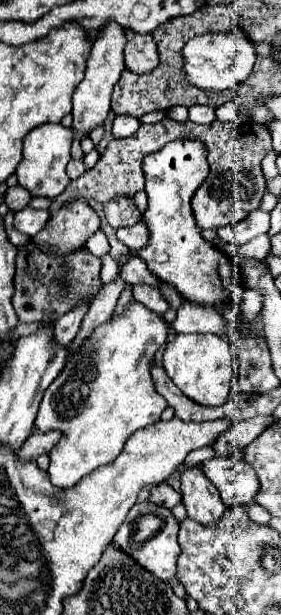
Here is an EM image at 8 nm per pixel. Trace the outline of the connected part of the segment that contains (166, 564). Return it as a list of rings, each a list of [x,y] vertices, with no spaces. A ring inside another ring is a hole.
[[[150,501],[136,503],[136,505],[130,509],[130,513],[126,515],[122,527],[118,529],[118,533],[116,533],[116,537],[114,537],[114,543],[116,543],[120,549],[124,549],[126,553],[130,553],[144,569],[148,569],[148,571],[150,571],[152,575],[156,575],[158,579],[170,581],[170,579],[176,575],[176,559],[178,559],[178,555],[180,555],[180,547],[178,547],[178,521],[176,521],[176,517],[172,515],[170,509],[158,507],[156,503],[150,503]],[[146,513],[154,513],[154,515],[162,517],[162,519],[164,519],[164,527],[162,527],[154,537],[150,537],[148,541],[144,541],[144,543],[134,543],[134,539],[132,539],[132,537],[134,537],[134,523],[136,523],[136,519],[138,519],[140,515],[146,515]]]

